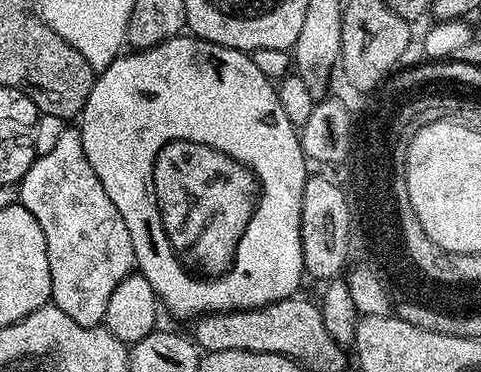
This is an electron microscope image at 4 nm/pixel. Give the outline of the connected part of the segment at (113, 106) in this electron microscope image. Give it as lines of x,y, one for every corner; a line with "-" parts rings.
180,35
161,43
152,49
141,49
138,51
127,51
115,58
109,67
105,67
95,78
95,86
89,91
89,99
85,103
81,114
81,136
85,155
89,159
89,167
97,171
97,179
101,179
101,187
105,187
105,195
113,199
113,207
121,211
121,219
125,219
125,227
129,227
129,239
133,239
133,251
135,252
135,264
138,272
153,283
153,291
158,295
162,308
171,313
176,313
179,317
191,317
196,315
206,315
208,313
226,313
228,311
238,311
240,309
260,309
262,305
272,305
274,301
280,301
286,297
292,296
299,285
299,280
304,280
305,270
303,268
303,248
301,247
301,195
305,191
305,183
309,176
309,162
303,156
303,148
299,142
297,126
289,123
289,115
285,115
285,110
281,108
281,99
279,98
278,88
273,84
272,78
261,75
257,63
242,49
230,49
224,45
214,45
208,41
202,41
201,38
194,35

